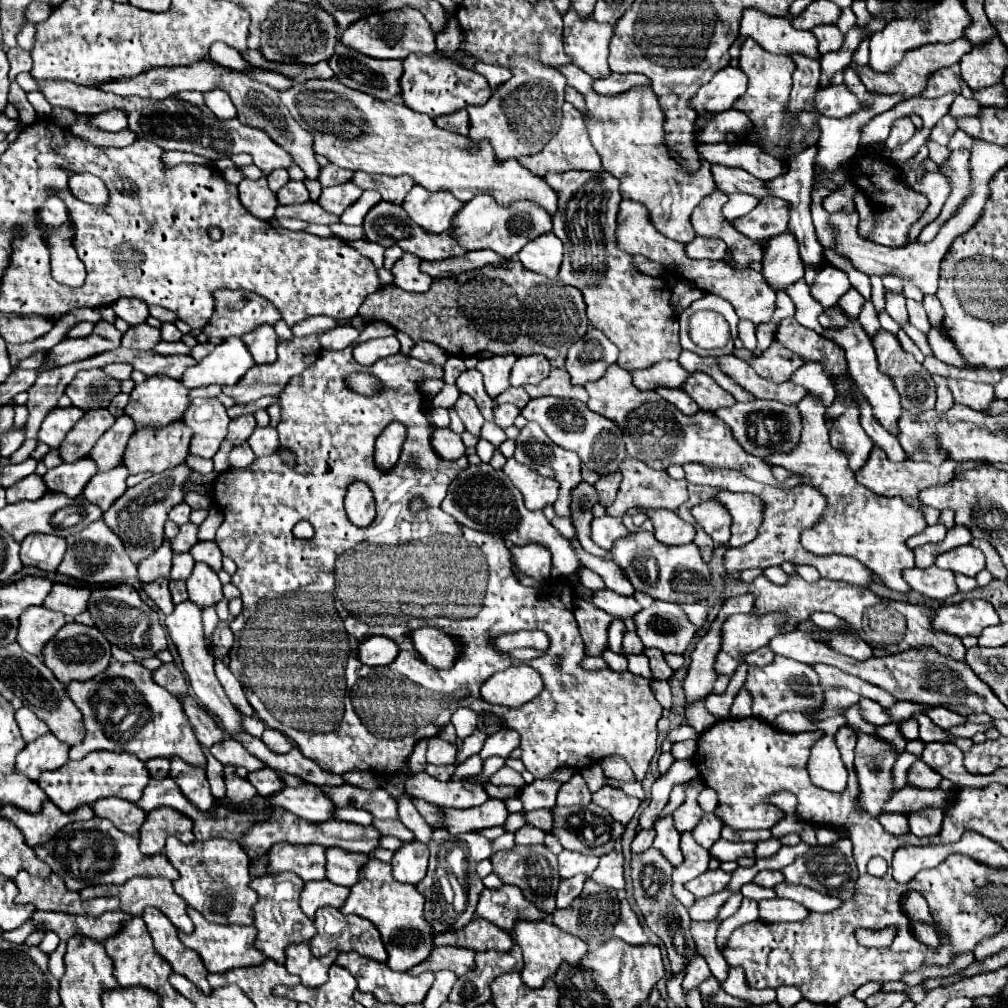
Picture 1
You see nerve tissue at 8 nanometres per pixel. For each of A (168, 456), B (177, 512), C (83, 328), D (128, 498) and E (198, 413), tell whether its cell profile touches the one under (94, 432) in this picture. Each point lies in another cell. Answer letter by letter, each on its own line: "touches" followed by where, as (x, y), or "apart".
A: apart
B: apart
C: apart
D: apart
E: apart

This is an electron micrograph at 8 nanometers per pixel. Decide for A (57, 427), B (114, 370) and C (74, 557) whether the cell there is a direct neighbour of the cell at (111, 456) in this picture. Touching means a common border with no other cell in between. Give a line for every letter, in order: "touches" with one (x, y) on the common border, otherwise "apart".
A: apart
B: apart
C: apart

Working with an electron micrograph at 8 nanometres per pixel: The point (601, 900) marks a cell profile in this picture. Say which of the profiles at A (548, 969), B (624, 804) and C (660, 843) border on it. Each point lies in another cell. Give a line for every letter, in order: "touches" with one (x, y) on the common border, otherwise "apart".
A: touches (569, 932)
B: apart
C: apart

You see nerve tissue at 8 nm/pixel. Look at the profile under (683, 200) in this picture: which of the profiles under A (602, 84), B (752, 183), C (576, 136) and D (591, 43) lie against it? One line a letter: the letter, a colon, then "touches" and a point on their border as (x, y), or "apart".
A: touches (615, 94)
B: touches (712, 175)
C: touches (593, 146)
D: touches (582, 70)

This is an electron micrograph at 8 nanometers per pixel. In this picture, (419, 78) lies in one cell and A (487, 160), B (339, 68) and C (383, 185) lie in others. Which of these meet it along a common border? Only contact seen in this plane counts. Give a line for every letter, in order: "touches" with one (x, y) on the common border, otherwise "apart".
A: touches (414, 109)
B: touches (399, 78)
C: apart

